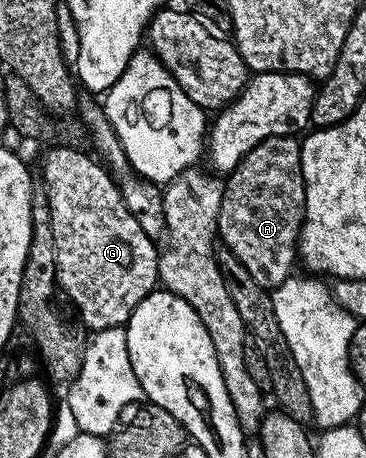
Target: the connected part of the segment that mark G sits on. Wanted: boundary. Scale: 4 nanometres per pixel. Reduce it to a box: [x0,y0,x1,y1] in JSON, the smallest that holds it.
[43,146,160,333]

